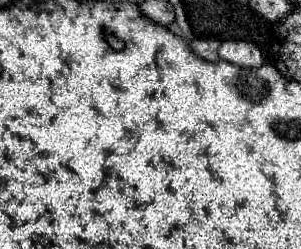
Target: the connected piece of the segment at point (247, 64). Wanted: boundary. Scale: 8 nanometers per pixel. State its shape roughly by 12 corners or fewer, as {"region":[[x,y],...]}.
{"region":[[227,40],[219,58],[243,68],[267,60],[253,42]]}

